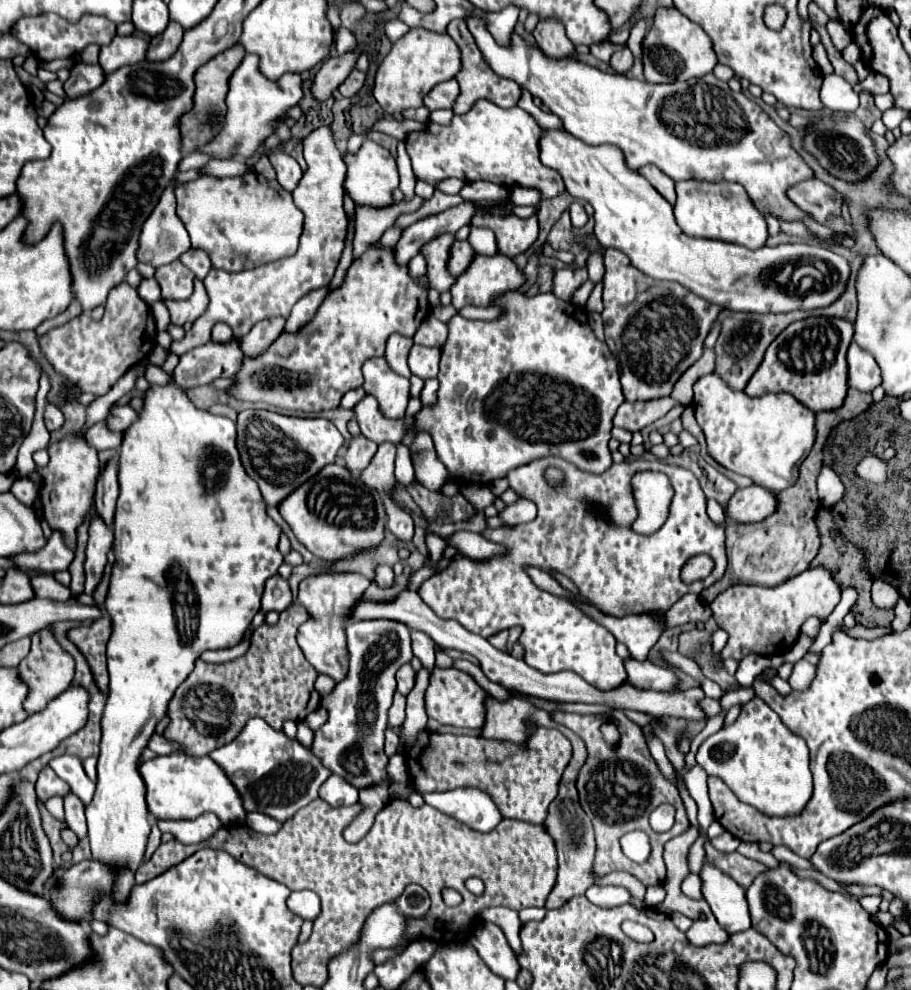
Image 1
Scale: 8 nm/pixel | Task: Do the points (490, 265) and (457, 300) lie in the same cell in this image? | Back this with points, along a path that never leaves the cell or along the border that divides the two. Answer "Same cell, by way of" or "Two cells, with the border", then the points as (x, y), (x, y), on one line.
Same cell, by way of (461, 285)

